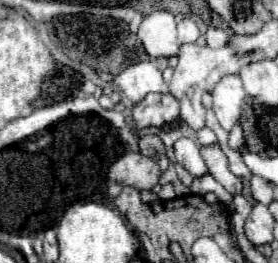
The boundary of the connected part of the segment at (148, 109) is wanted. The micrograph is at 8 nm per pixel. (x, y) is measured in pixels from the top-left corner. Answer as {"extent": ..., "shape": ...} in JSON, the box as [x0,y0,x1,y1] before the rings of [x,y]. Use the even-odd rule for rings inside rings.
{"extent":[131,94,179,128],"shape":[[[147,94],[133,106],[131,112],[137,128],[163,126],[179,116],[179,100],[175,100],[171,94]]]}

